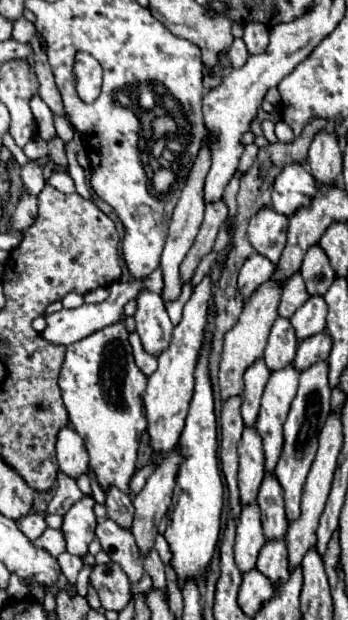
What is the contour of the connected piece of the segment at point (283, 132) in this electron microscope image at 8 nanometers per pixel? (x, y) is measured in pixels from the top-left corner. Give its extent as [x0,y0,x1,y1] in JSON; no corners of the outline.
[276,122,294,142]

